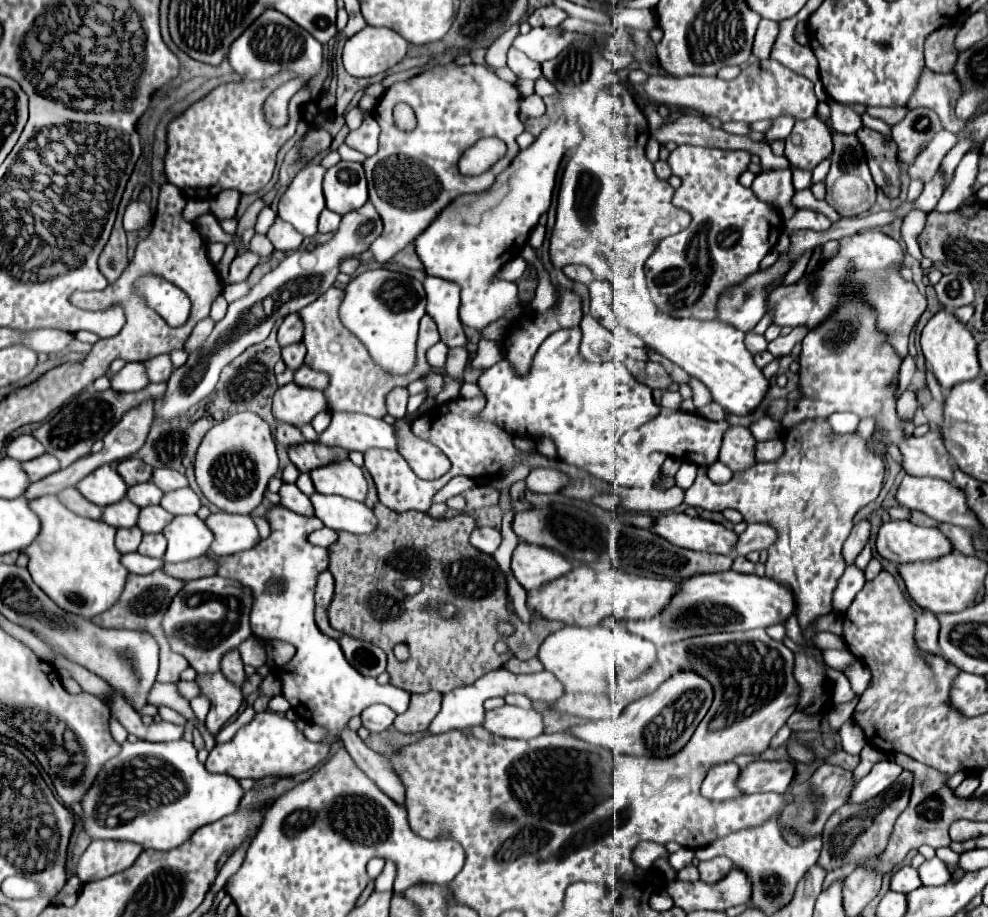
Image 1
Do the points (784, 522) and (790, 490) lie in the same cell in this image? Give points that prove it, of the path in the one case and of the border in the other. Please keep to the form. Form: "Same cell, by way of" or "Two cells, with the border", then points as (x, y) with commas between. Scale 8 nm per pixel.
Same cell, by way of (787, 506)

